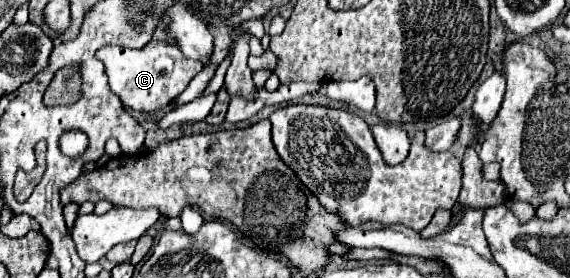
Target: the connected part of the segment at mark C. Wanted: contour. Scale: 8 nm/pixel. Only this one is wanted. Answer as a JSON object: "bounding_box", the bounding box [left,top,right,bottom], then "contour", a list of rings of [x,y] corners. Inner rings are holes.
{"bounding_box":[98,41,204,111],"contour":[[[150,41],[142,49],[130,49],[120,45],[102,47],[98,51],[98,57],[106,63],[112,91],[122,99],[124,107],[134,111],[156,111],[170,105],[172,99],[180,95],[188,87],[192,77],[204,67],[202,61],[184,57],[176,43],[166,41]]]}

